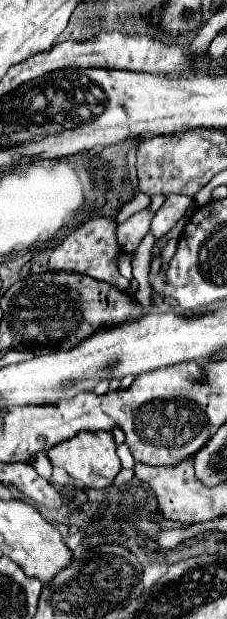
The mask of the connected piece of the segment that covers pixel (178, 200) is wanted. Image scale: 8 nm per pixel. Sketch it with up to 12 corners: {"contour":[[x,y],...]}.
{"contour":[[169,194],[151,222],[161,238],[195,206],[195,198]]}

